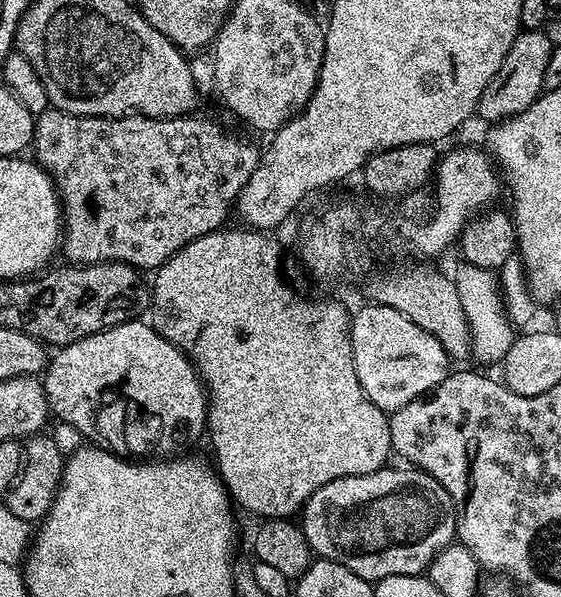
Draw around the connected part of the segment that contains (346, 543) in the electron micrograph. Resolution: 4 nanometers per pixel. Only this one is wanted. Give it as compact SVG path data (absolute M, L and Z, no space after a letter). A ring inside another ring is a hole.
M388 465L368 475L350 475L349 477L341 477L337 481L329 481L329 485L321 485L321 489L317 489L317 493L313 493L313 497L309 497L309 501L301 512L301 526L312 552L318 558L337 561L341 565L345 565L345 569L353 569L353 573L357 573L357 577L368 581L378 581L394 575L423 575L437 557L437 553L441 553L441 549L445 549L453 542L457 535L457 503L454 503L456 500L453 498L452 492L444 488L425 471L412 469L407 465L399 466L403 467Z

